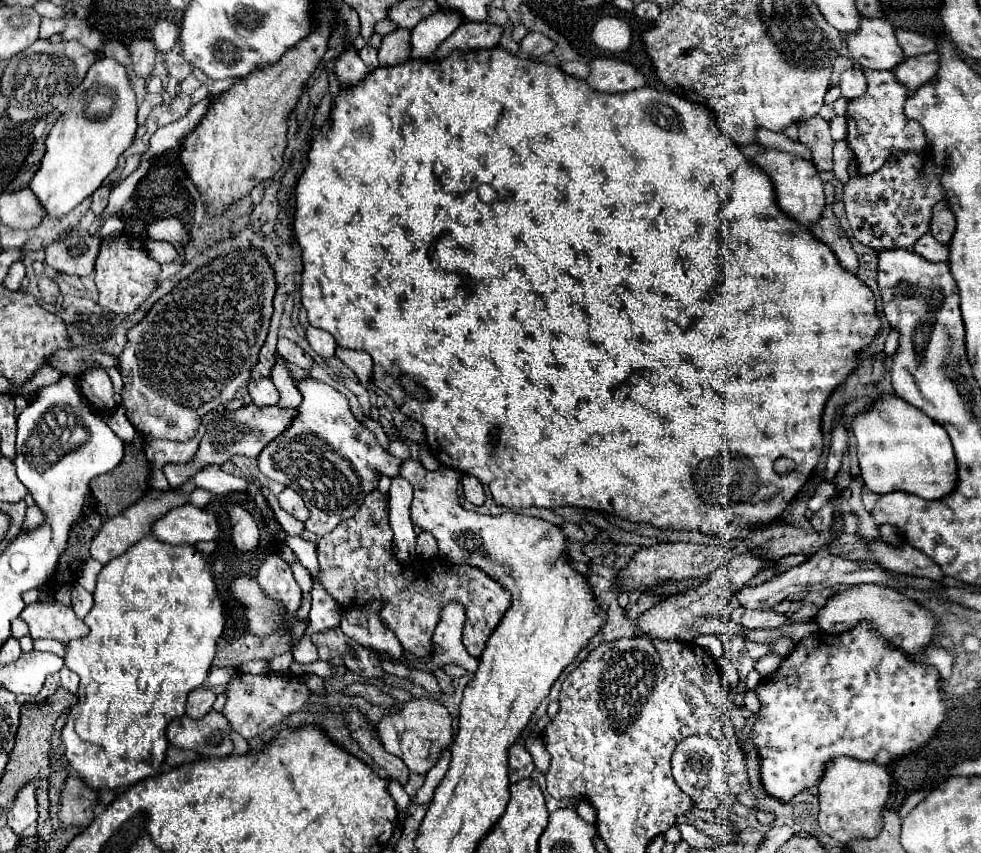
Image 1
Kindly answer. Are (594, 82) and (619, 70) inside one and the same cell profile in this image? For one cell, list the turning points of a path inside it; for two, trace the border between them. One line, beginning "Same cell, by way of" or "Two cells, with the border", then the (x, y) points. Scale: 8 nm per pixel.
Same cell, by way of (607, 69)

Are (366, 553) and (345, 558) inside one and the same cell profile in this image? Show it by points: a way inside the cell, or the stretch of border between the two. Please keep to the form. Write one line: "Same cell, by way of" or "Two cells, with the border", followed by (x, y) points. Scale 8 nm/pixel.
Same cell, by way of (355, 559)

